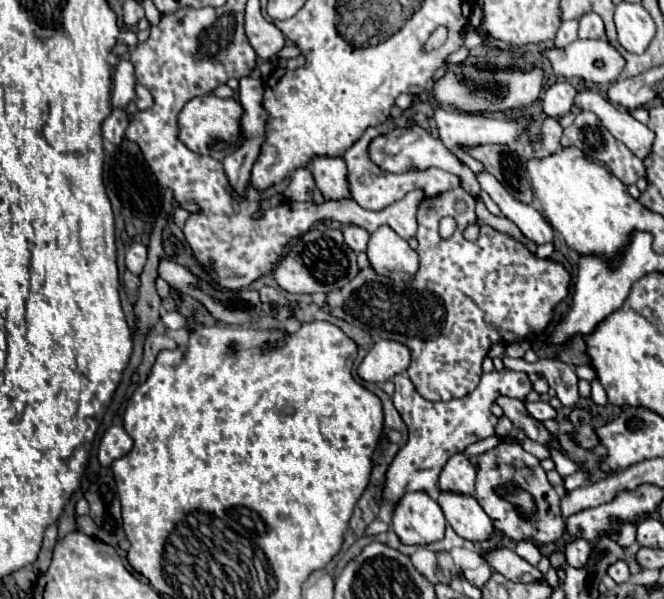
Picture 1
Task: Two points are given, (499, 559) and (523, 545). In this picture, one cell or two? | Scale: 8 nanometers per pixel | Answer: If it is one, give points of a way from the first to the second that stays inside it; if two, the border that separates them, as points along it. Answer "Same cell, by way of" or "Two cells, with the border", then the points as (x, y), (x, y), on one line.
Two cells, with the border (515, 551), (516, 554), (520, 556), (520, 558), (523, 558), (524, 560), (526, 560), (526, 562), (529, 562), (532, 566), (538, 567)

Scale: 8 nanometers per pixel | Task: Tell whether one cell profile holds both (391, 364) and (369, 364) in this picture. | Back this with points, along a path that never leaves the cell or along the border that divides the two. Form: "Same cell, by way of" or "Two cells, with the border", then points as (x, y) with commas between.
Same cell, by way of (381, 364)

